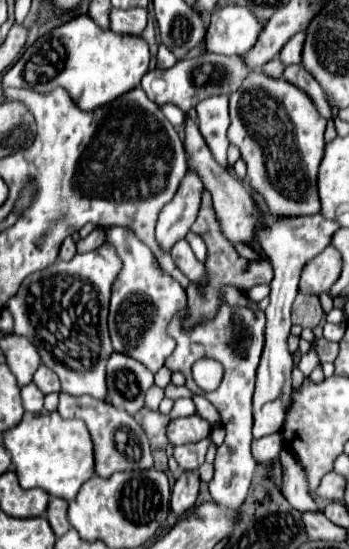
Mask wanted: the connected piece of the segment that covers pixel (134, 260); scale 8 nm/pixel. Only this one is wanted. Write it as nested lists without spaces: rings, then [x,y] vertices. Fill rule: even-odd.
[[[104,227],[104,243],[112,245],[122,261],[122,269],[112,285],[112,299],[110,299],[110,313],[108,313],[108,329],[114,351],[126,353],[136,361],[142,361],[152,373],[156,373],[164,359],[174,351],[174,339],[166,337],[166,325],[170,317],[186,307],[186,291],[178,281],[170,275],[162,273],[154,253],[142,245],[122,227]]]

